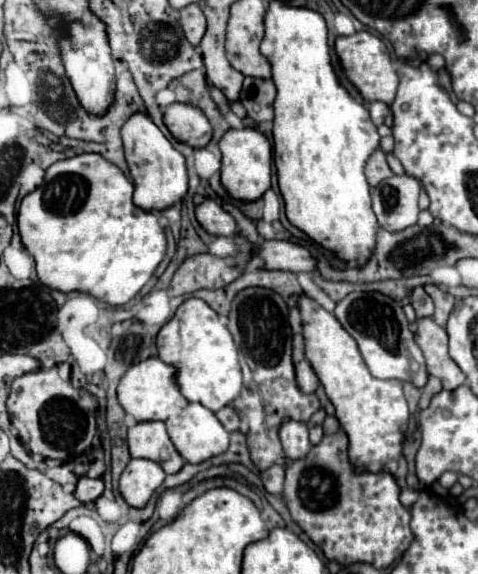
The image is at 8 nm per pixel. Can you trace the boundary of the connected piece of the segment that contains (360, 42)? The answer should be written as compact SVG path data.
M363 30L363 32L355 32L353 36L337 38L335 40L335 52L337 52L337 58L341 62L343 74L359 90L363 100L367 100L367 102L381 100L385 104L393 102L397 86L399 86L399 76L391 64L391 56L389 56L389 52L387 52L387 48L379 36Z

